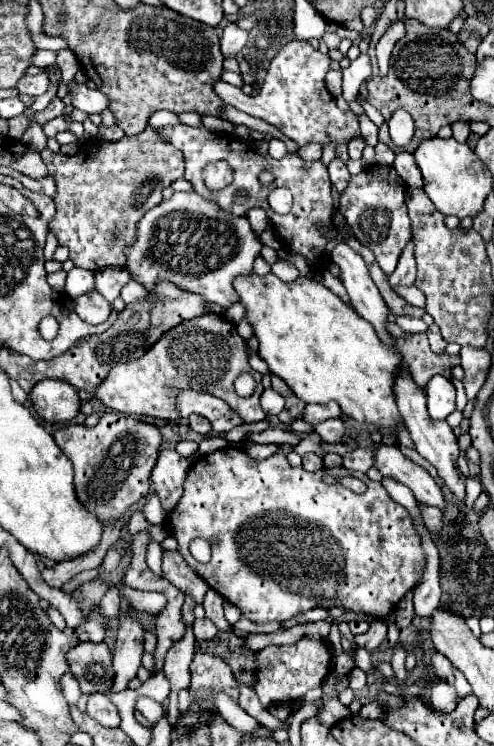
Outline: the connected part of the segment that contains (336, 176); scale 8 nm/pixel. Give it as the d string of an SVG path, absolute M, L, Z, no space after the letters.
M334 157L334 161L328 165L328 171L330 171L330 181L336 187L336 191L342 191L348 185L348 179L350 179L346 163L340 157Z

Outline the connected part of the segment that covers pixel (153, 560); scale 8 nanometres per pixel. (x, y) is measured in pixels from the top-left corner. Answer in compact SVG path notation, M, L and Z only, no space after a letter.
M152 541L150 547L148 547L148 555L146 555L146 561L148 561L148 567L154 571L154 575L162 575L162 567L160 567L160 559L162 559L162 547L160 543Z

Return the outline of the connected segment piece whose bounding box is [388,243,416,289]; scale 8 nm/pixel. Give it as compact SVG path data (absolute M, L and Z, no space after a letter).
M408 243L408 245L404 247L396 271L388 277L392 289L414 285L414 279L416 279L416 261L414 261L414 253L412 253L412 249L414 249L412 243Z

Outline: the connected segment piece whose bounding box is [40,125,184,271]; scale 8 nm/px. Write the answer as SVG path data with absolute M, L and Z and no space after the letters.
M150 125L134 137L122 137L114 143L88 139L72 157L52 153L50 149L42 149L40 155L50 175L56 179L58 187L54 197L56 217L50 223L50 231L56 235L60 245L66 245L70 249L70 259L76 261L76 267L92 267L92 271L110 265L124 267L124 251L128 243L136 239L136 223L144 217L148 209L156 207L162 201L162 189L170 187L176 179L184 175L184 159L180 151L170 143L164 143L158 129L152 129Z

